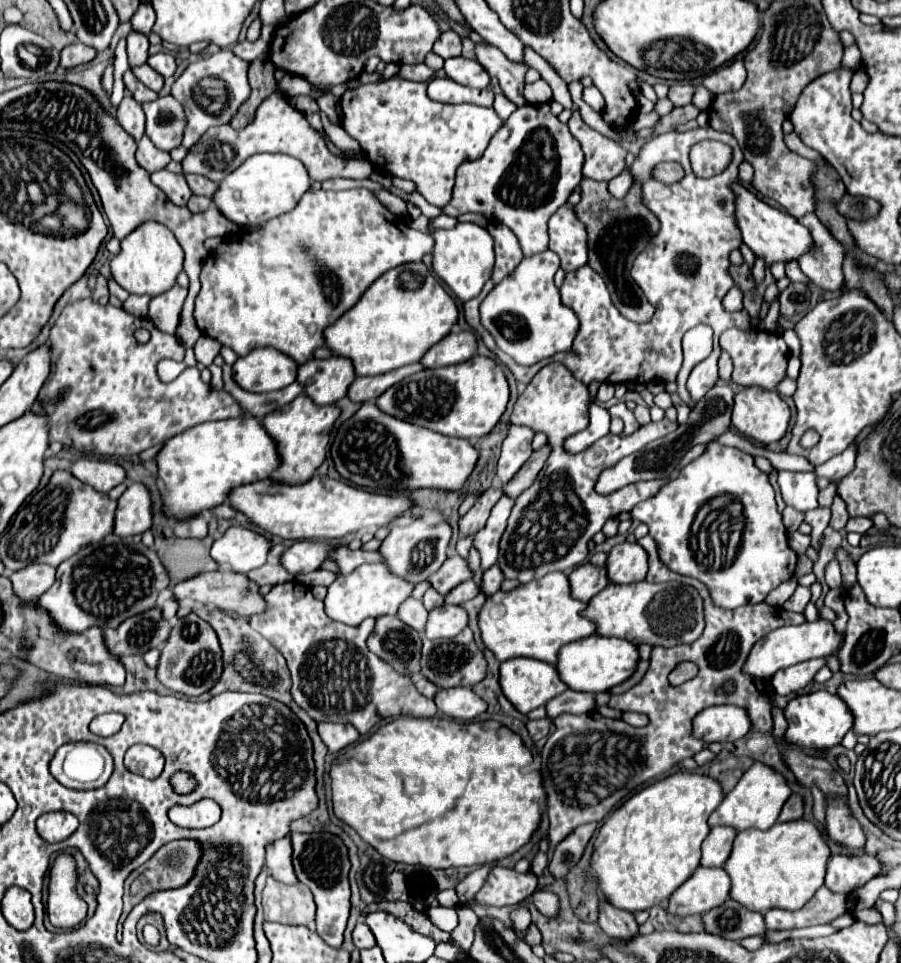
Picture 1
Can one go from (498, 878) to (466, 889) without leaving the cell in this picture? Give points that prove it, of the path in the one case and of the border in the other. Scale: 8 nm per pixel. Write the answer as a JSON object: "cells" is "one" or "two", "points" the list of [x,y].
{"cells":"two","points":[[465,905],[482,888],[493,865]]}

